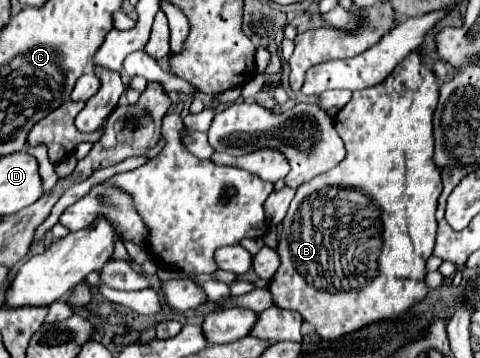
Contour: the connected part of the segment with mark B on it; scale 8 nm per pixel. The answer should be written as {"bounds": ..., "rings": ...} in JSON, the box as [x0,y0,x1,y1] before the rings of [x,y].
{"bounds":[270,53,442,339],"rings":[[[410,53],[382,83],[354,91],[350,103],[338,111],[336,129],[344,139],[346,159],[332,171],[296,189],[288,215],[282,221],[280,269],[270,283],[270,293],[278,307],[298,311],[312,323],[322,339],[336,339],[366,323],[402,315],[414,299],[422,299],[428,293],[424,267],[434,249],[434,213],[442,191],[442,179],[434,161],[430,161],[434,153],[432,113],[436,103],[438,83],[432,69],[422,65],[418,53]]]}

